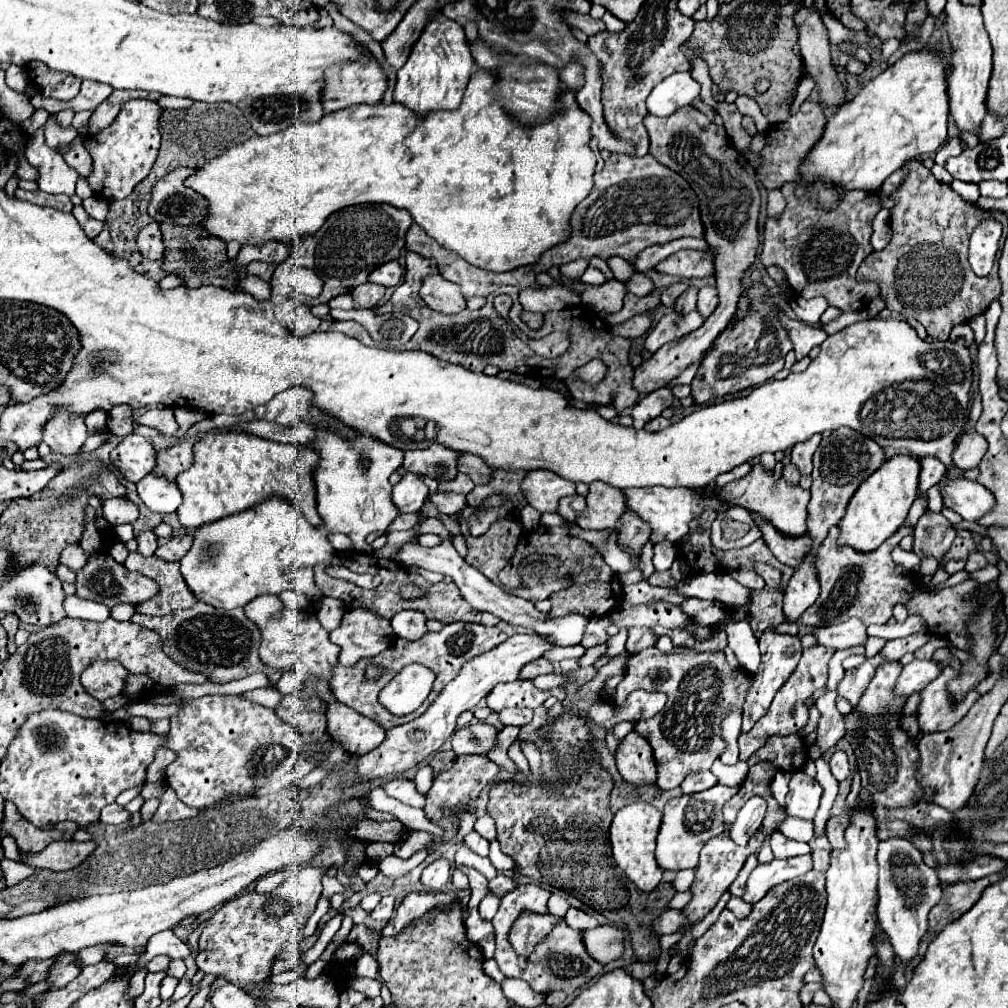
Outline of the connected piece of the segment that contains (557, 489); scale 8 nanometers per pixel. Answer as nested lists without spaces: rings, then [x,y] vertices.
[[[528,471],[522,481],[522,493],[540,513],[558,513],[558,501],[576,493],[576,485],[552,471]]]

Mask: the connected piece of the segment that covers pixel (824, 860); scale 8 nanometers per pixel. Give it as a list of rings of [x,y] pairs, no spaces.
[[[816,849],[812,851],[812,857],[814,857],[814,869],[818,869],[820,873],[826,873],[830,867],[830,851]]]

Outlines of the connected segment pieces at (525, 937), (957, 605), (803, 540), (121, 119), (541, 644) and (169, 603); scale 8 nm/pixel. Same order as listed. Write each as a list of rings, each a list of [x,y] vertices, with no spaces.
[[[522,911],[508,933],[508,941],[512,943],[512,949],[518,955],[528,957],[534,951],[534,945],[542,943],[548,937],[548,933],[556,927],[558,919],[562,917],[550,913],[542,915],[542,913]]]
[[[902,525],[892,537],[888,537],[876,551],[856,551],[852,547],[840,547],[838,535],[840,527],[832,527],[826,541],[822,543],[822,549],[818,549],[818,579],[820,579],[820,597],[814,605],[810,605],[802,617],[800,623],[810,627],[822,627],[822,625],[834,625],[848,621],[852,617],[858,617],[864,625],[870,623],[886,623],[892,617],[892,609],[896,603],[902,603],[908,609],[908,615],[920,615],[928,631],[934,635],[940,635],[944,639],[950,639],[958,649],[968,651],[972,647],[972,637],[968,633],[968,621],[974,617],[974,613],[980,607],[980,599],[974,595],[966,601],[966,595],[976,593],[978,589],[984,589],[986,593],[996,595],[998,585],[996,581],[990,583],[978,583],[976,579],[968,579],[954,587],[944,587],[938,591],[922,591],[920,579],[912,575],[902,565],[894,563],[890,553],[900,543],[902,537],[912,535],[912,525]]]
[[[752,513],[752,517],[762,531],[762,539],[766,541],[766,545],[770,547],[770,551],[774,553],[774,557],[780,563],[794,567],[794,565],[798,565],[798,561],[802,561],[802,553],[806,553],[806,545],[810,545],[810,537],[806,533],[800,537],[790,537],[790,535],[784,535],[782,531],[778,531],[760,513]]]
[[[130,99],[122,105],[114,123],[94,135],[94,141],[84,141],[86,149],[94,159],[94,173],[88,177],[88,183],[94,195],[104,195],[108,201],[124,199],[132,189],[150,173],[160,147],[160,117],[162,107],[152,99]]]
[[[512,635],[508,637],[502,645],[494,647],[490,653],[482,653],[478,657],[474,657],[472,661],[468,661],[462,671],[458,673],[458,677],[454,681],[450,681],[450,685],[446,685],[446,689],[440,693],[440,697],[416,719],[398,725],[394,729],[386,731],[386,739],[380,747],[376,747],[374,751],[362,755],[358,759],[358,773],[364,775],[366,779],[374,779],[374,777],[386,777],[386,775],[400,775],[406,769],[422,763],[430,753],[438,751],[442,747],[442,743],[456,731],[456,717],[466,711],[466,709],[474,709],[476,703],[480,699],[484,699],[490,689],[496,683],[506,683],[506,681],[516,681],[520,669],[534,661],[540,659],[546,651],[554,649],[556,643],[552,643],[548,637],[544,635]]]
[[[130,553],[124,567],[130,571],[140,571],[142,575],[154,579],[160,587],[156,597],[135,606],[136,611],[144,615],[164,616],[178,609],[190,609],[200,601],[182,579],[178,563],[166,563],[156,555],[144,557],[140,553]]]

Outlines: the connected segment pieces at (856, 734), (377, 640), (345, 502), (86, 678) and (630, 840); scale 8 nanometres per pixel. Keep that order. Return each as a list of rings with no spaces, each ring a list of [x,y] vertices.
[[[898,661],[880,665],[868,689],[860,697],[858,705],[848,715],[844,715],[846,725],[844,739],[852,745],[862,785],[870,789],[874,801],[880,803],[884,809],[900,809],[926,799],[920,781],[916,779],[918,769],[916,739],[910,737],[902,727],[902,707],[908,697],[896,697],[894,693],[900,671],[902,663]]]
[[[350,609],[344,613],[342,625],[330,633],[330,641],[340,647],[338,663],[352,667],[362,657],[374,657],[384,651],[397,638],[394,636],[390,620],[376,615],[369,609]]]
[[[318,431],[318,441],[314,441],[312,447],[320,453],[314,483],[322,527],[330,533],[348,535],[358,553],[374,553],[382,548],[387,543],[386,535],[379,536],[372,545],[368,545],[366,537],[372,532],[386,532],[398,515],[398,509],[390,499],[392,485],[388,483],[388,477],[402,467],[404,451],[382,445],[382,441],[366,437],[364,433],[358,433],[354,439],[342,439],[336,433],[326,431]]]
[[[96,661],[82,673],[82,687],[98,701],[122,695],[130,671],[120,661]]]
[[[632,803],[628,807],[622,807],[610,825],[610,845],[612,845],[612,855],[616,865],[626,873],[626,877],[642,891],[652,891],[660,881],[662,881],[662,867],[658,865],[654,857],[656,849],[656,835],[660,829],[662,813],[658,813],[652,805],[648,803]]]

